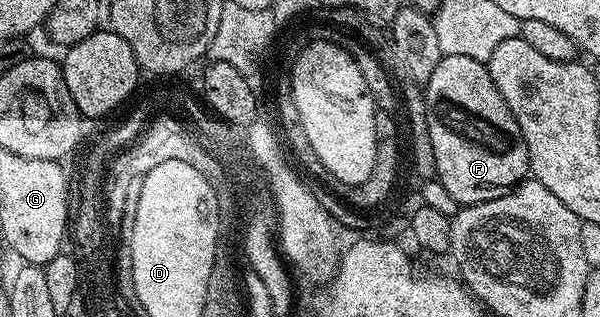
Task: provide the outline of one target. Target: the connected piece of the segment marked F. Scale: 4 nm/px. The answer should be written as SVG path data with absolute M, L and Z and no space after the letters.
M444 55L431 72L431 80L424 83L425 111L427 112L427 132L437 147L436 181L451 192L451 196L461 206L474 206L487 200L503 196L519 183L526 181L529 169L529 153L519 132L519 124L507 108L507 100L499 96L495 80L491 80L486 63L471 59L470 56Z

